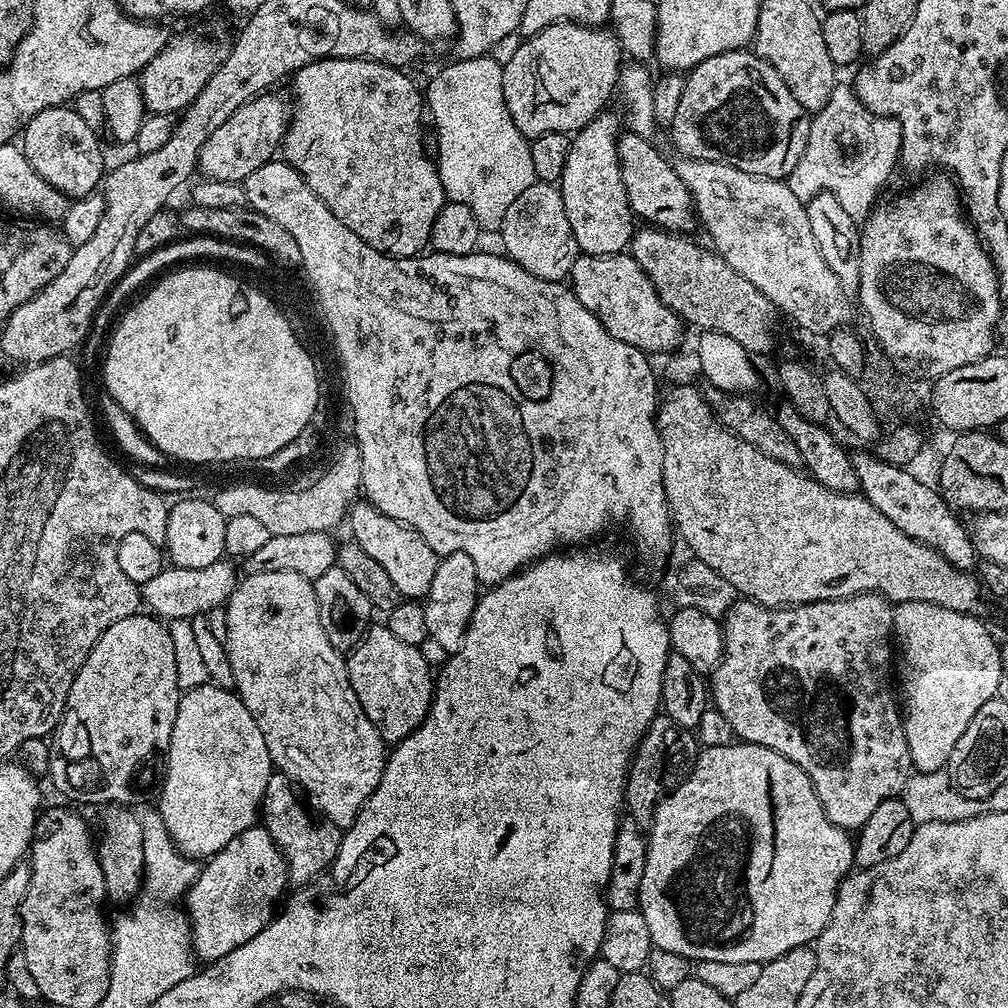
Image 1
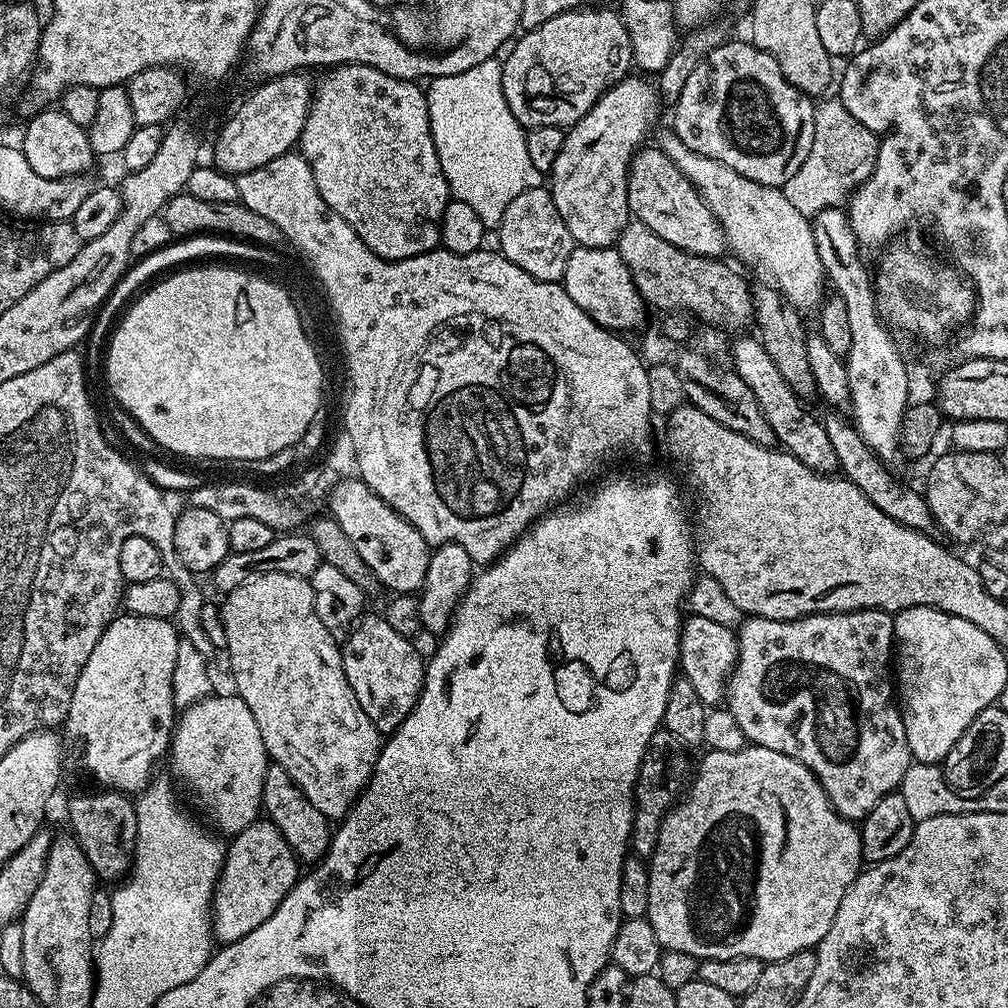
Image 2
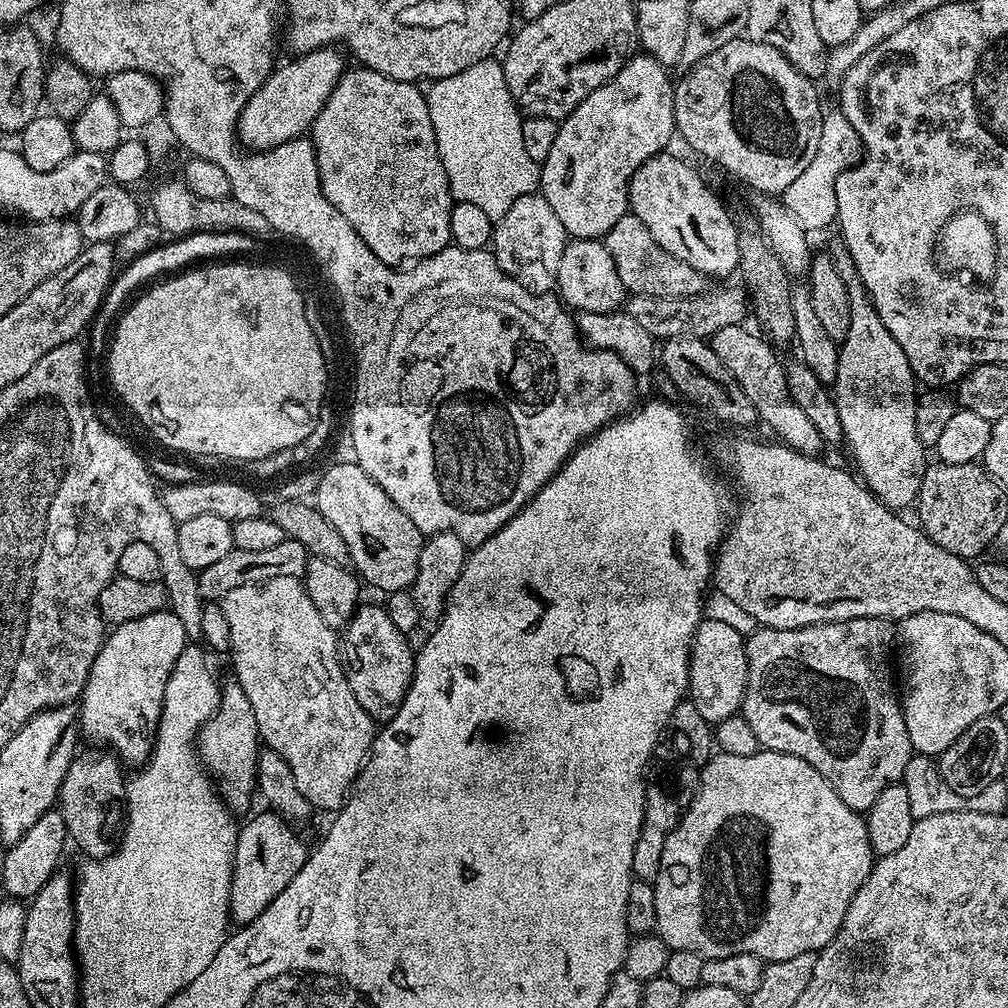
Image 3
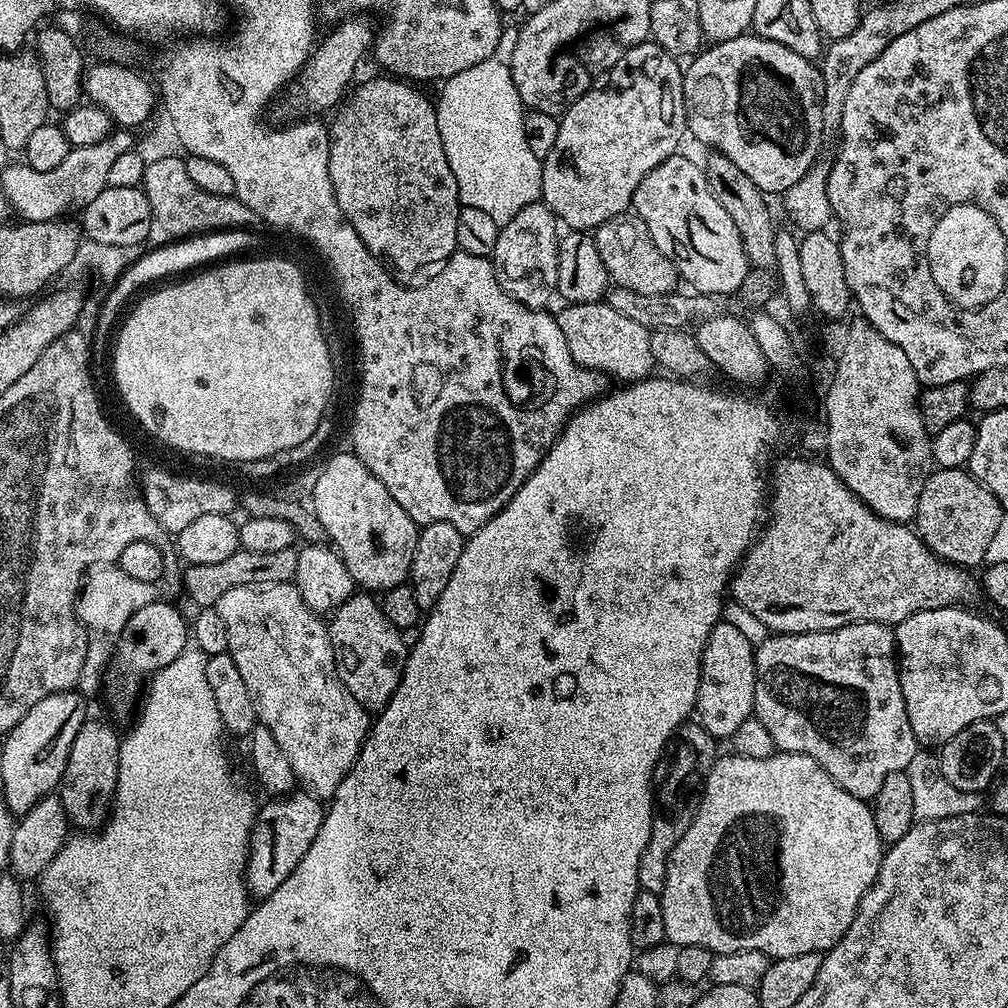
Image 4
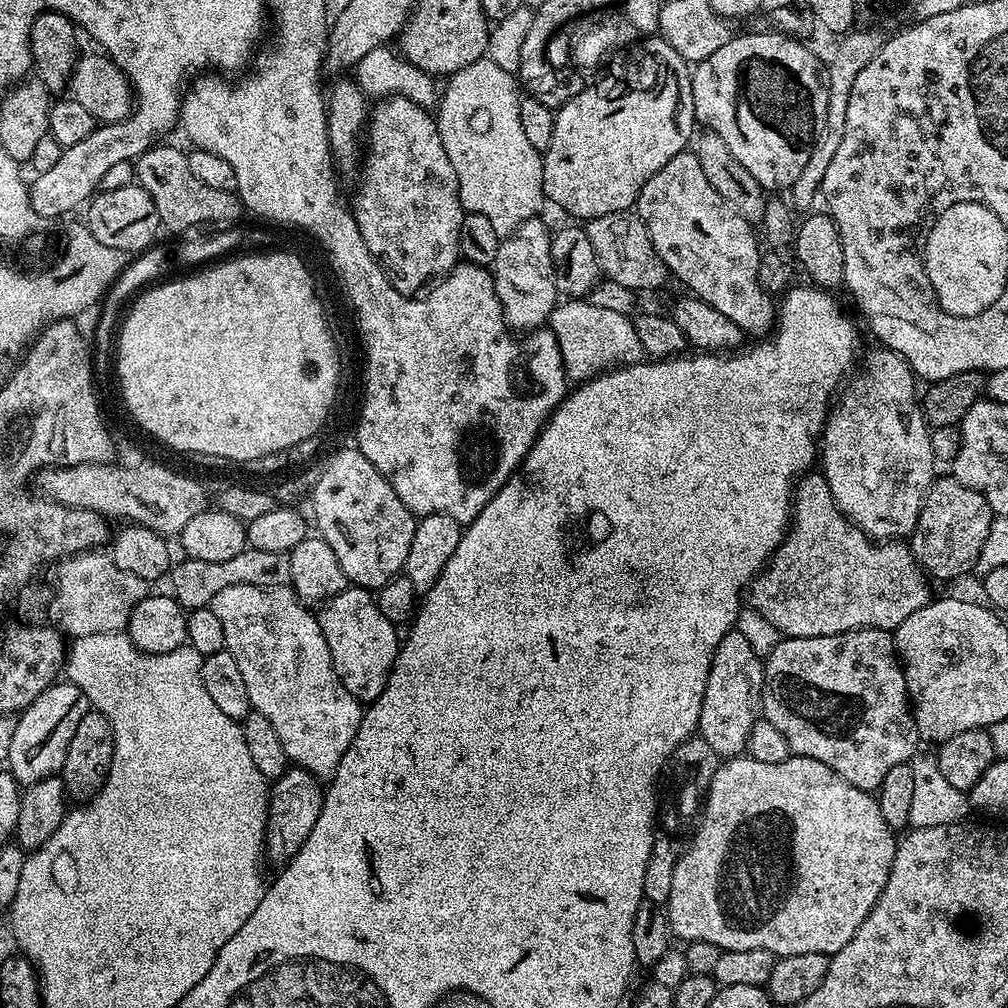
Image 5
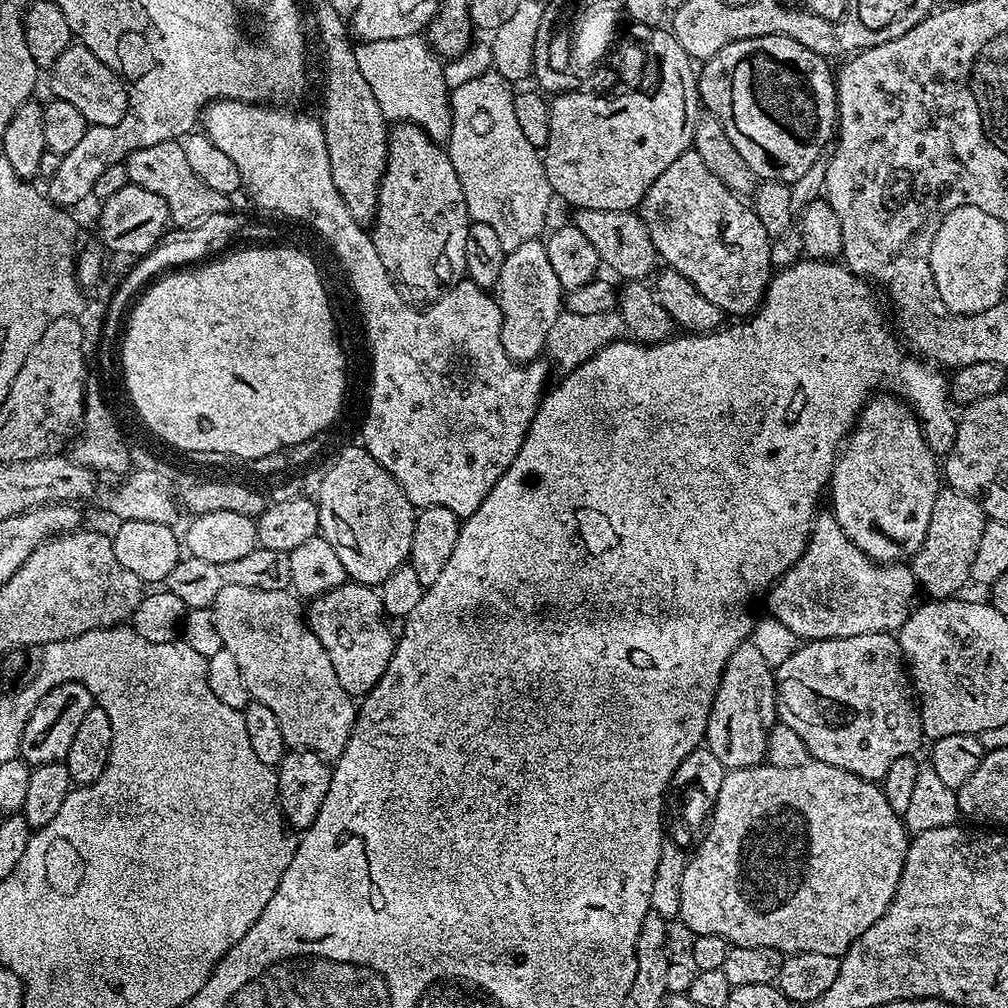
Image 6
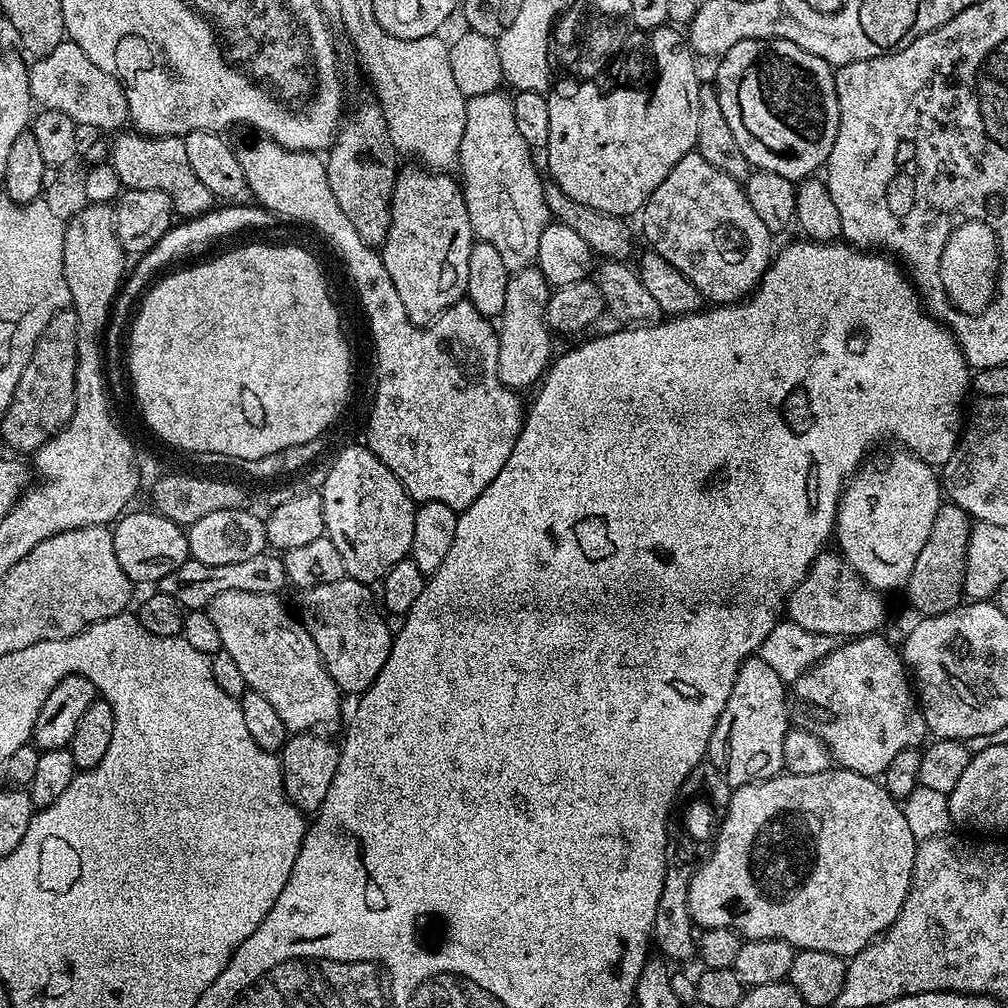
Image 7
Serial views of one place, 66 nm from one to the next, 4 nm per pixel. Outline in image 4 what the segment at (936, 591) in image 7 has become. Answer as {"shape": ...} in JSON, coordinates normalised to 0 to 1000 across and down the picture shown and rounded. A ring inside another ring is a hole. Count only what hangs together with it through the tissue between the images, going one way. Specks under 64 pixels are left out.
{"shape":[[[930,463],[919,474],[915,490],[911,494],[911,506],[907,513],[907,527],[914,538],[938,560],[948,560],[951,563],[967,564],[967,560],[978,557],[978,545],[990,527],[990,518],[998,510],[998,505],[964,473],[956,464]]]}

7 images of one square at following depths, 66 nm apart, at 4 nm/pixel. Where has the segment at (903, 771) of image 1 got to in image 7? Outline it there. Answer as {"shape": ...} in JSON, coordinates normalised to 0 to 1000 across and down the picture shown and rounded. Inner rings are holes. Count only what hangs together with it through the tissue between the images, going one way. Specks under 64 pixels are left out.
{"shape":[[[876,630],[851,631],[829,641],[789,675],[788,684],[794,697],[789,717],[811,730],[821,742],[824,753],[844,766],[876,771],[879,760],[889,749],[895,748],[895,744],[912,743],[918,737],[917,730],[922,729],[916,708],[907,700],[907,683],[897,652],[890,640]]]}

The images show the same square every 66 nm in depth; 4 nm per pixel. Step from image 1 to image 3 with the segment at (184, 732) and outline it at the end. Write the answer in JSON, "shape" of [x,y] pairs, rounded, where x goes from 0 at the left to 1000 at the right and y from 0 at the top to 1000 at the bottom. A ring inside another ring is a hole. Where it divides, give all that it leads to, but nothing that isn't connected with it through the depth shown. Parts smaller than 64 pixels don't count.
{"shape":[[[233,677],[224,678],[218,684],[218,699],[201,722],[194,727],[192,735],[194,749],[202,759],[203,766],[212,775],[212,781],[219,794],[231,808],[242,806],[249,800],[250,785],[255,785],[254,757],[260,741],[256,716],[252,716],[252,703],[248,701],[248,692]]]}

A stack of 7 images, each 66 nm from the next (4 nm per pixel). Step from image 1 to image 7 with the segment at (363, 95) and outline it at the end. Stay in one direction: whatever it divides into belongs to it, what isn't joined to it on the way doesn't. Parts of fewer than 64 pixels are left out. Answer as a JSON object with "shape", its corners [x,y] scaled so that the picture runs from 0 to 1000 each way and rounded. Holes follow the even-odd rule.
{"shape":[[[424,165],[412,166],[398,166],[393,172],[388,195],[388,222],[376,251],[391,288],[395,288],[395,296],[399,296],[399,304],[407,319],[424,323],[443,306],[461,297],[470,235],[457,184],[451,178],[448,180],[443,170]]]}

